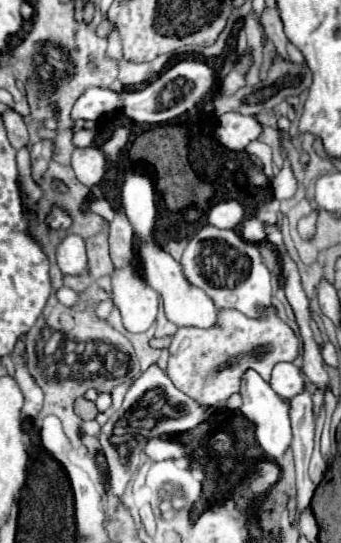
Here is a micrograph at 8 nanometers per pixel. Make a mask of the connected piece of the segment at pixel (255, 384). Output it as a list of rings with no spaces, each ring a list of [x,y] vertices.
[[[249,368],[249,372],[243,372],[243,376],[241,376],[241,396],[243,396],[241,414],[257,426],[255,438],[257,438],[257,444],[263,448],[265,458],[279,460],[291,444],[289,404],[285,400],[281,400],[281,396],[277,396],[271,390],[271,386],[265,380],[261,380],[261,376],[257,376],[257,372],[253,372],[253,368]]]

